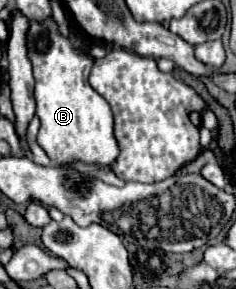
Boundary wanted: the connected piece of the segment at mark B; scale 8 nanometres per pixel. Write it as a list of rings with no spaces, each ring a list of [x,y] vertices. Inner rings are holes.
[[[53,17],[29,21],[27,55],[33,63],[37,117],[41,121],[37,143],[55,163],[83,161],[105,167],[115,161],[119,147],[113,137],[113,113],[109,103],[89,85],[89,71],[95,59],[89,55],[89,43],[69,25],[69,35],[59,33]]]

